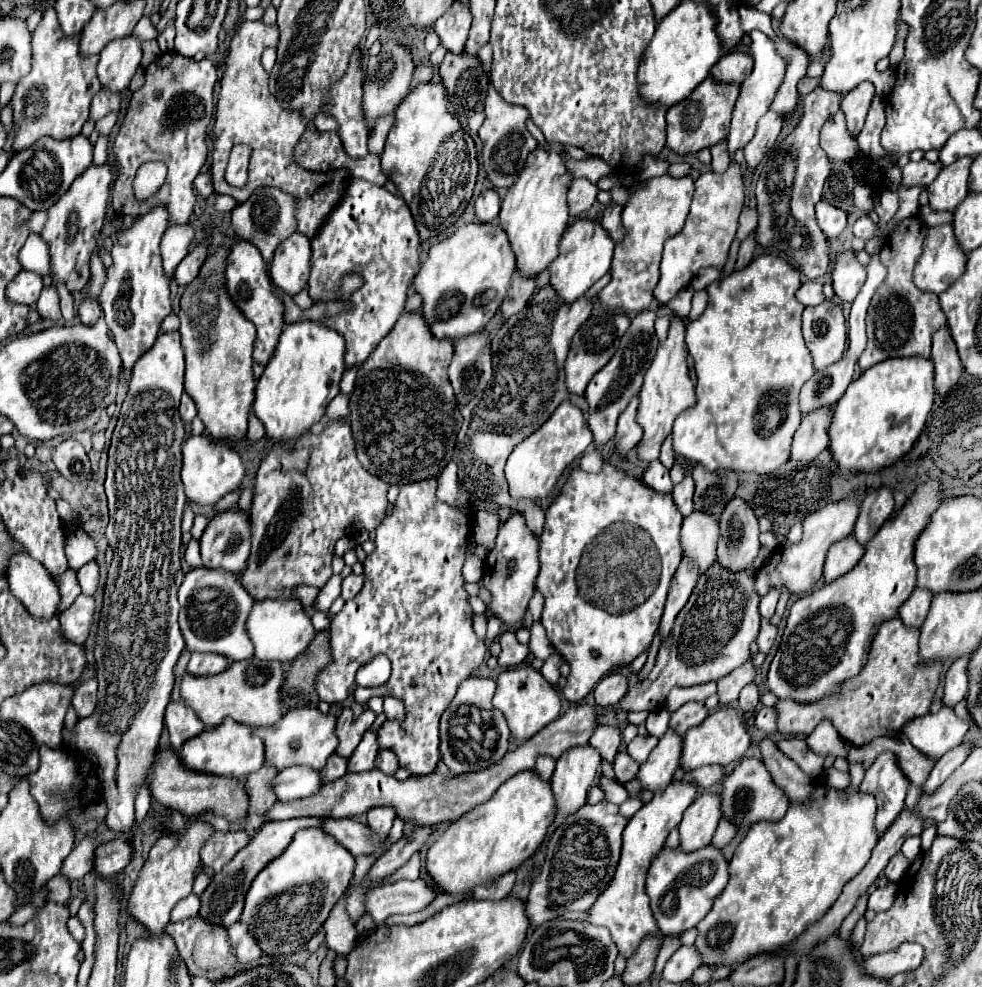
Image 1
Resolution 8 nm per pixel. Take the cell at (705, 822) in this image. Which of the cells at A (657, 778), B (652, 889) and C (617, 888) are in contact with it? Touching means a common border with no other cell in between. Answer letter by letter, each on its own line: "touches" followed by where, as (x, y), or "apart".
A: apart
B: touches (694, 849)
C: touches (687, 808)

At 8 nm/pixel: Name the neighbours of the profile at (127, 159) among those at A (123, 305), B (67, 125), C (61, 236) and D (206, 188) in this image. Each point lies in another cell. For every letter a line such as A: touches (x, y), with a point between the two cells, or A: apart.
A: touches (156, 205)
B: apart
C: touches (113, 181)
D: touches (194, 181)

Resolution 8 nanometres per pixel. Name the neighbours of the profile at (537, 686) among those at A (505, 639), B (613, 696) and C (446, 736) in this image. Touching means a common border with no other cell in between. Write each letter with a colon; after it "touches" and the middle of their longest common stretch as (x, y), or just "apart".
A: touches (513, 666)
B: apart
C: touches (499, 710)

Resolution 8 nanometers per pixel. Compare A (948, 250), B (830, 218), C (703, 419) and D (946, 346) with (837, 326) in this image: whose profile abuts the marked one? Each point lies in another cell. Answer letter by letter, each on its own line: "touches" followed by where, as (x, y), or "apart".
A: apart
B: apart
C: touches (804, 341)
D: apart

